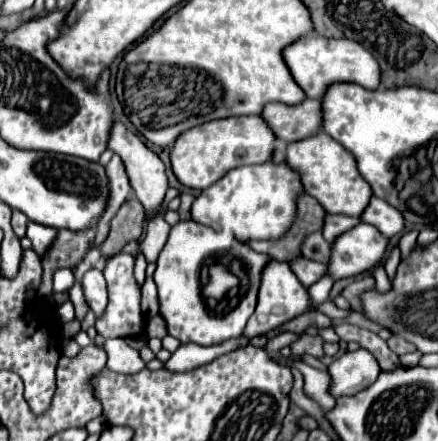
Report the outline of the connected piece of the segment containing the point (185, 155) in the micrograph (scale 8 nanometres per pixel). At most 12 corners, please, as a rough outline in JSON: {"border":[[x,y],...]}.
{"border":[[256,117],[182,133],[178,181],[206,189],[230,169],[272,159],[276,135]]}

